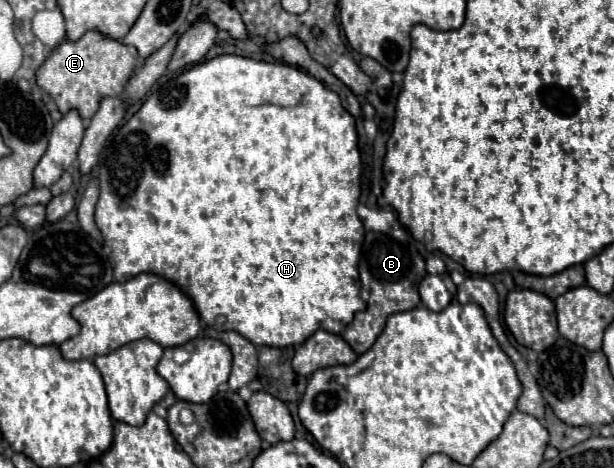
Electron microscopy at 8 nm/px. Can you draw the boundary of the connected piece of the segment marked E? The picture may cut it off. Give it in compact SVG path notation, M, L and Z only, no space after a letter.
M87 31L79 41L63 41L37 69L37 85L45 89L61 113L77 109L83 119L91 119L101 99L121 95L137 65L137 49L123 45L99 31Z

